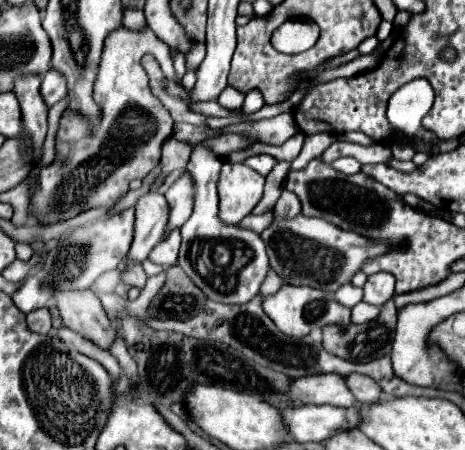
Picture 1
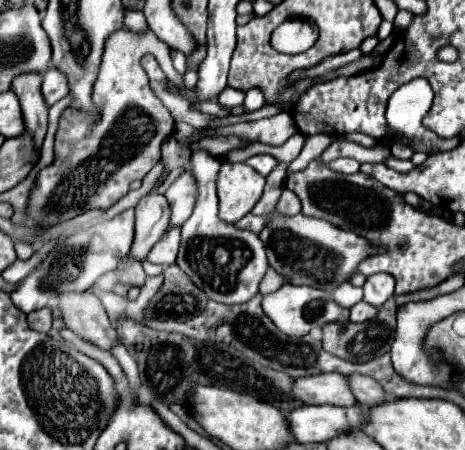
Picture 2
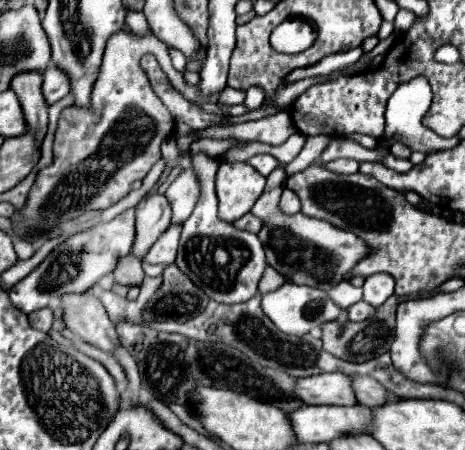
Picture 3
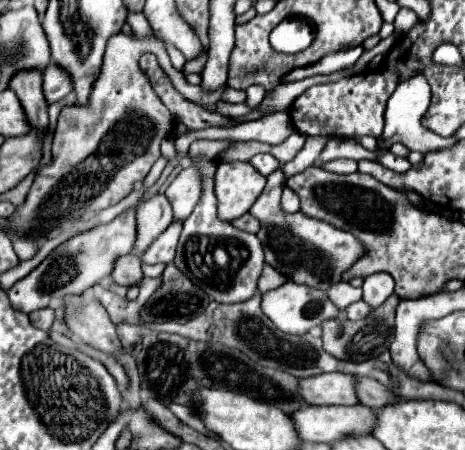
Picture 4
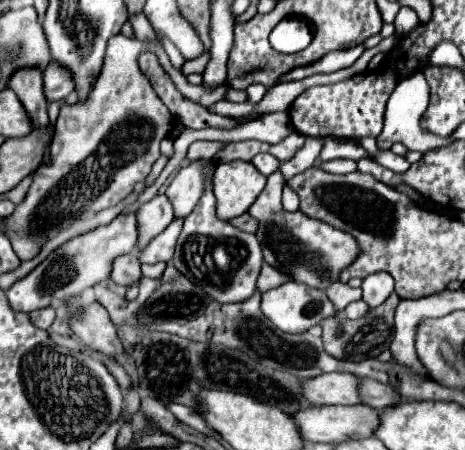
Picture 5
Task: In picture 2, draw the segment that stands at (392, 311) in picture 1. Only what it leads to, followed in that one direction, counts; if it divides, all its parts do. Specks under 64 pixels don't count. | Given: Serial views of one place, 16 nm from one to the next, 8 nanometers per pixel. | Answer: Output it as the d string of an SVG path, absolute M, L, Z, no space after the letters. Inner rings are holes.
M396 296L388 298L388 302L384 306L378 308L378 314L374 316L374 320L366 320L366 322L344 322L344 324L324 324L324 350L340 356L344 360L352 360L352 362L368 362L372 358L378 358L386 352L390 352L390 344L392 344L392 336L394 336L394 328L396 328Z

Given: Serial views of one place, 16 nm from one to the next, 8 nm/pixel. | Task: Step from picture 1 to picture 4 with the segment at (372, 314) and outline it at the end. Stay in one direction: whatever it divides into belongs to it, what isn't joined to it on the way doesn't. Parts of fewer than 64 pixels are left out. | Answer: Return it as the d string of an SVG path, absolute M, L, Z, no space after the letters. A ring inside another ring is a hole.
M358 300L358 302L354 302L354 304L350 304L346 310L346 316L350 318L350 320L360 320L360 318L364 318L364 316L368 316L370 312L372 312L372 308L364 302L364 300Z

